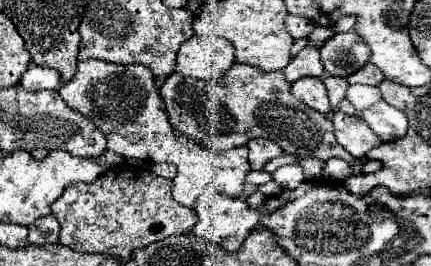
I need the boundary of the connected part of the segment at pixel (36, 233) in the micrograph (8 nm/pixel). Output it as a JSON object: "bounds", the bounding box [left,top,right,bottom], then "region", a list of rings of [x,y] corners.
{"bounds":[28,214,60,244],"region":[[[52,214],[42,216],[34,224],[30,224],[28,242],[32,242],[32,244],[56,244],[58,242],[58,232],[60,232],[58,220]]]}

